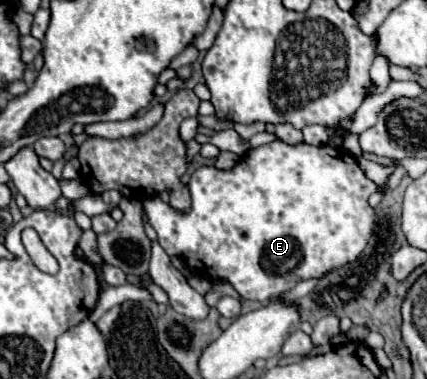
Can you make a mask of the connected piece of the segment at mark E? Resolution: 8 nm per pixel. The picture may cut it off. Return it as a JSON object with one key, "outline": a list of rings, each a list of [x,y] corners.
{"outline":[[[273,141],[269,145],[261,145],[255,147],[251,151],[247,151],[237,163],[235,167],[221,171],[217,167],[199,167],[189,181],[189,191],[191,191],[191,211],[189,215],[181,215],[175,209],[171,209],[167,203],[163,203],[159,197],[149,197],[143,201],[143,209],[147,215],[149,225],[157,231],[159,235],[159,245],[165,249],[167,255],[175,255],[175,257],[183,257],[185,263],[189,265],[189,269],[199,275],[205,277],[209,281],[227,281],[233,285],[233,289],[243,297],[243,299],[251,299],[251,301],[269,301],[271,297],[295,287],[299,281],[305,279],[321,279],[325,277],[329,271],[341,269],[347,263],[353,263],[363,249],[367,247],[369,239],[375,235],[375,221],[377,221],[377,213],[375,209],[369,205],[369,197],[371,193],[377,191],[377,185],[367,179],[367,175],[359,169],[357,161],[341,147],[329,147],[329,145],[307,145],[307,143],[299,143],[299,145],[287,145],[283,141]]]}

